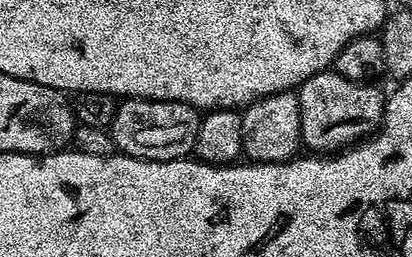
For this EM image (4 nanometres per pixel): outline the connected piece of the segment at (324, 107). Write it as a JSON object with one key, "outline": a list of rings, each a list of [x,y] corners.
{"outline":[[[329,68],[310,76],[298,87],[300,99],[300,141],[316,156],[332,156],[367,139],[384,121],[385,91],[370,82],[346,80],[346,76]]]}

